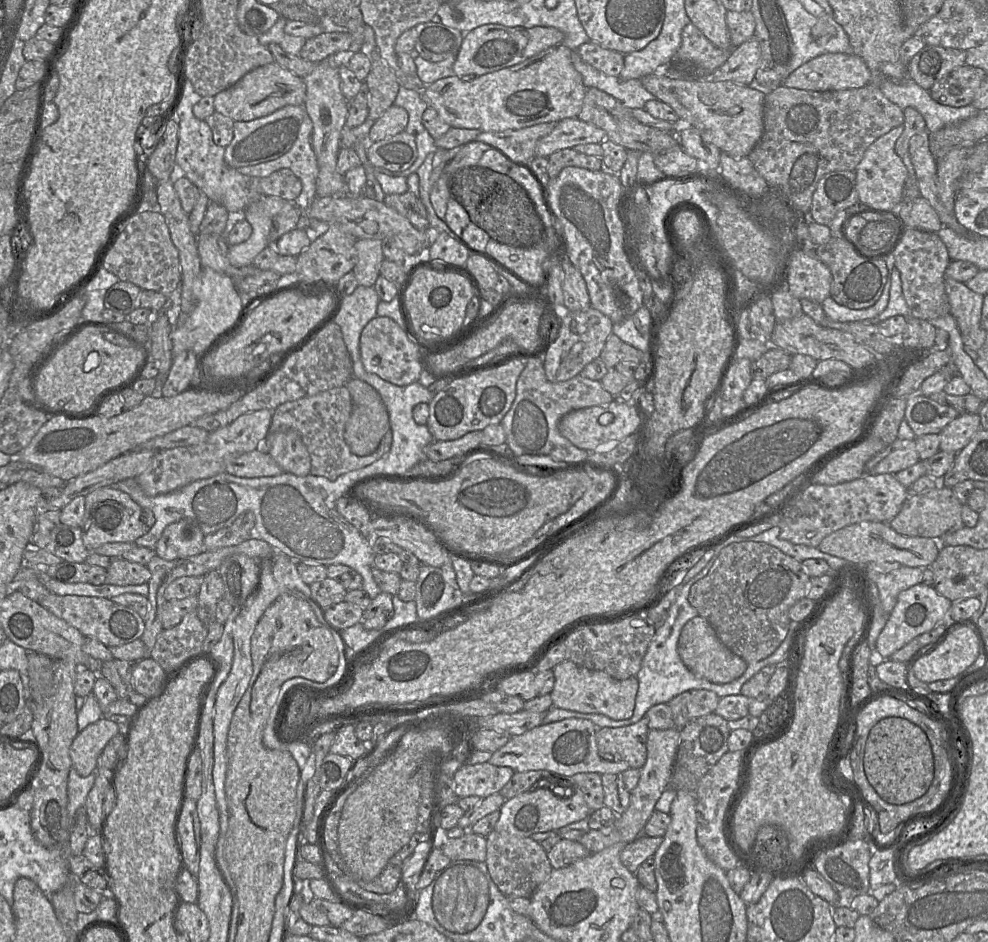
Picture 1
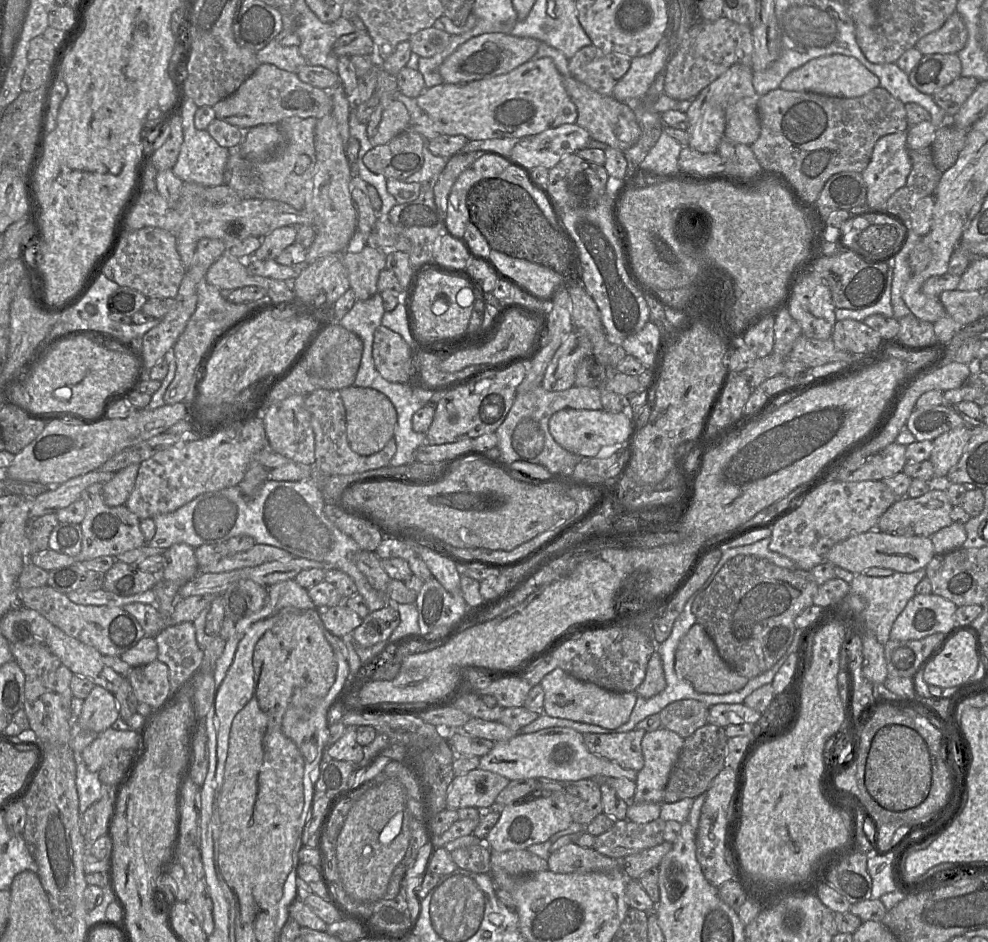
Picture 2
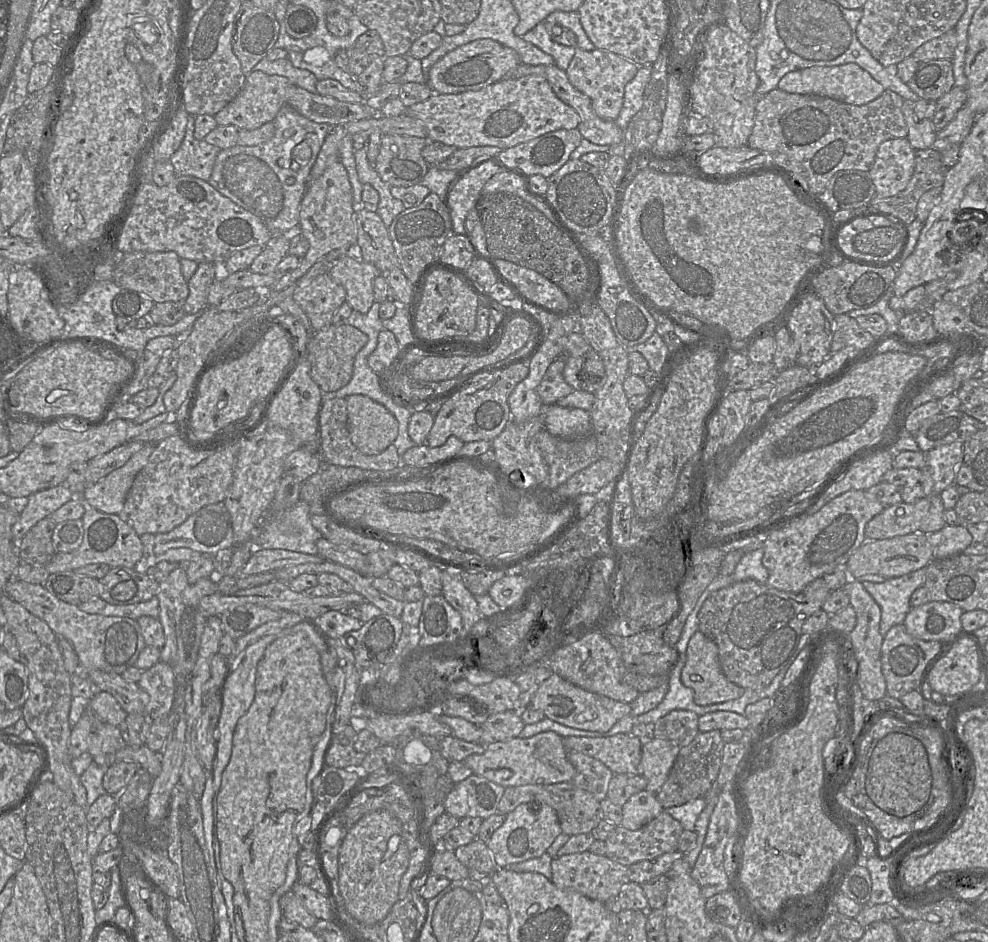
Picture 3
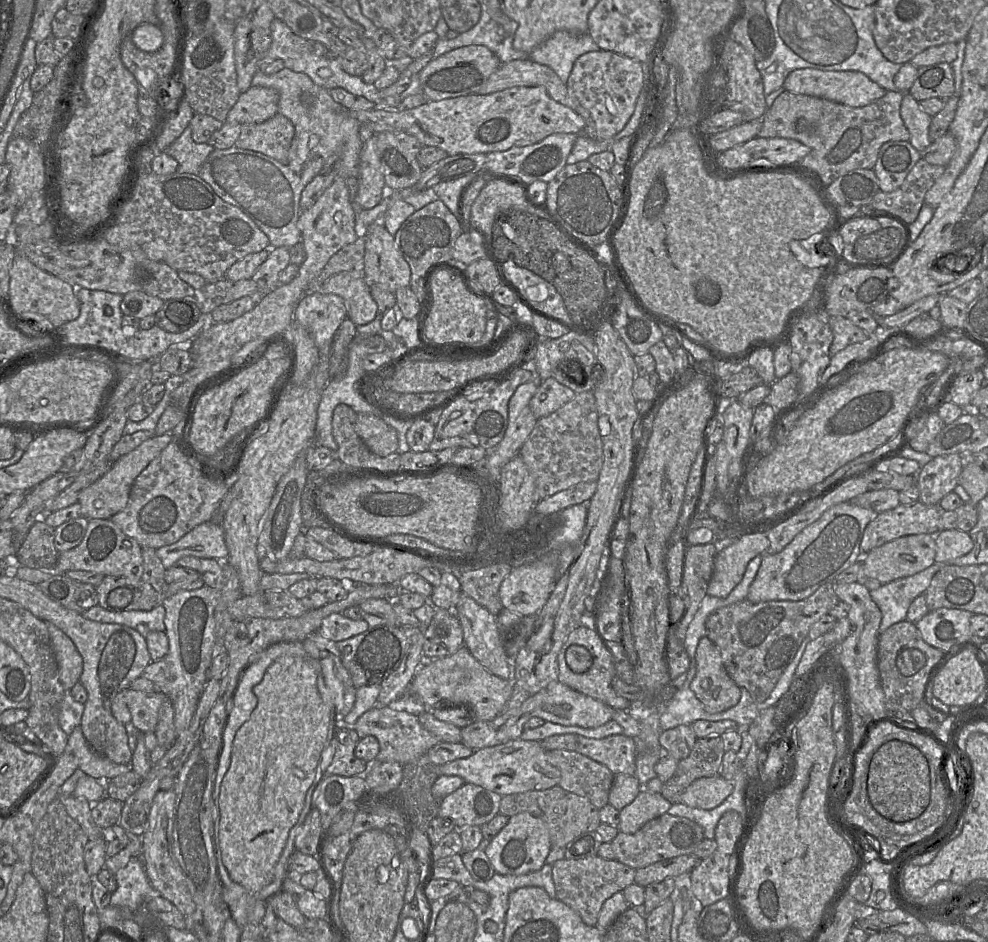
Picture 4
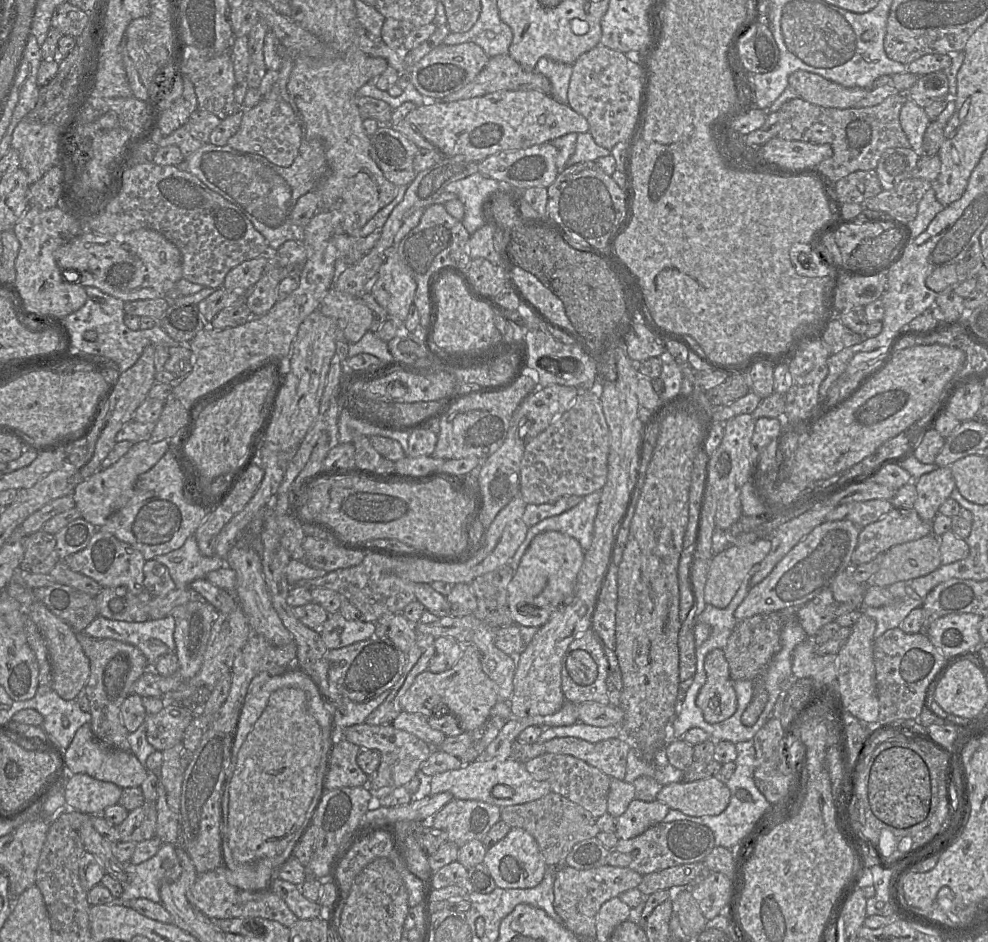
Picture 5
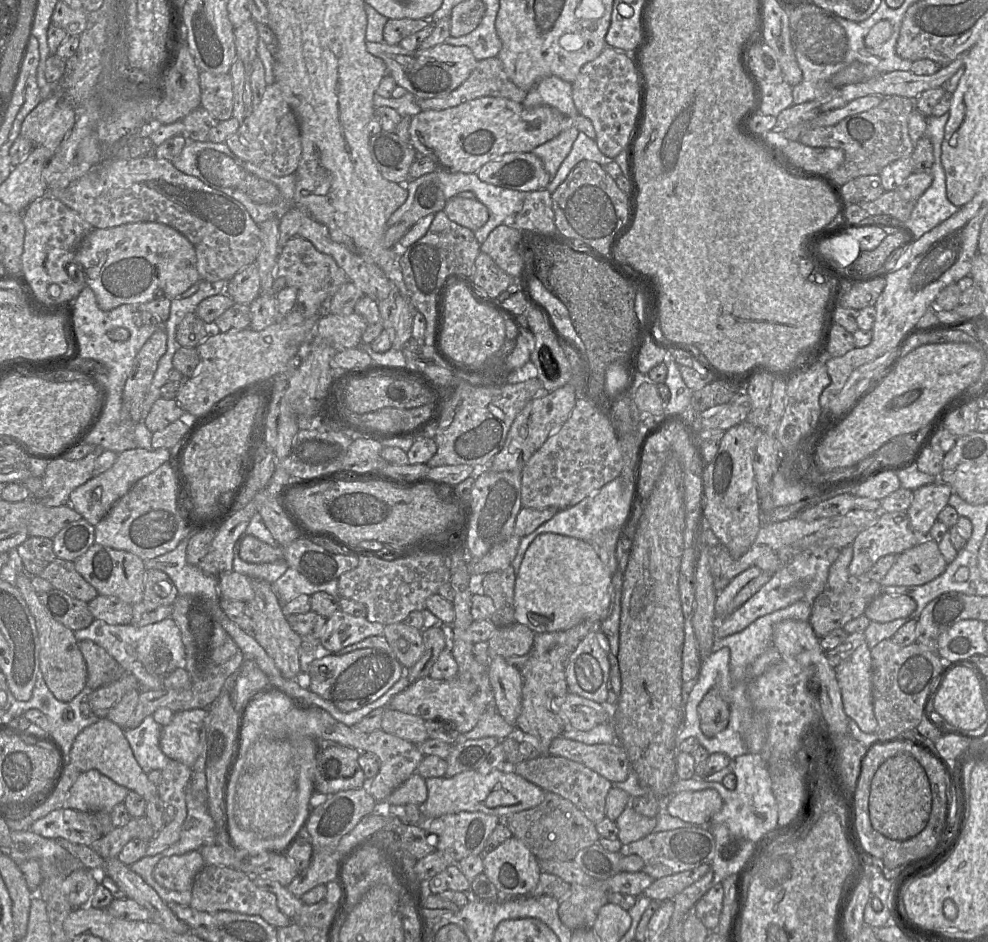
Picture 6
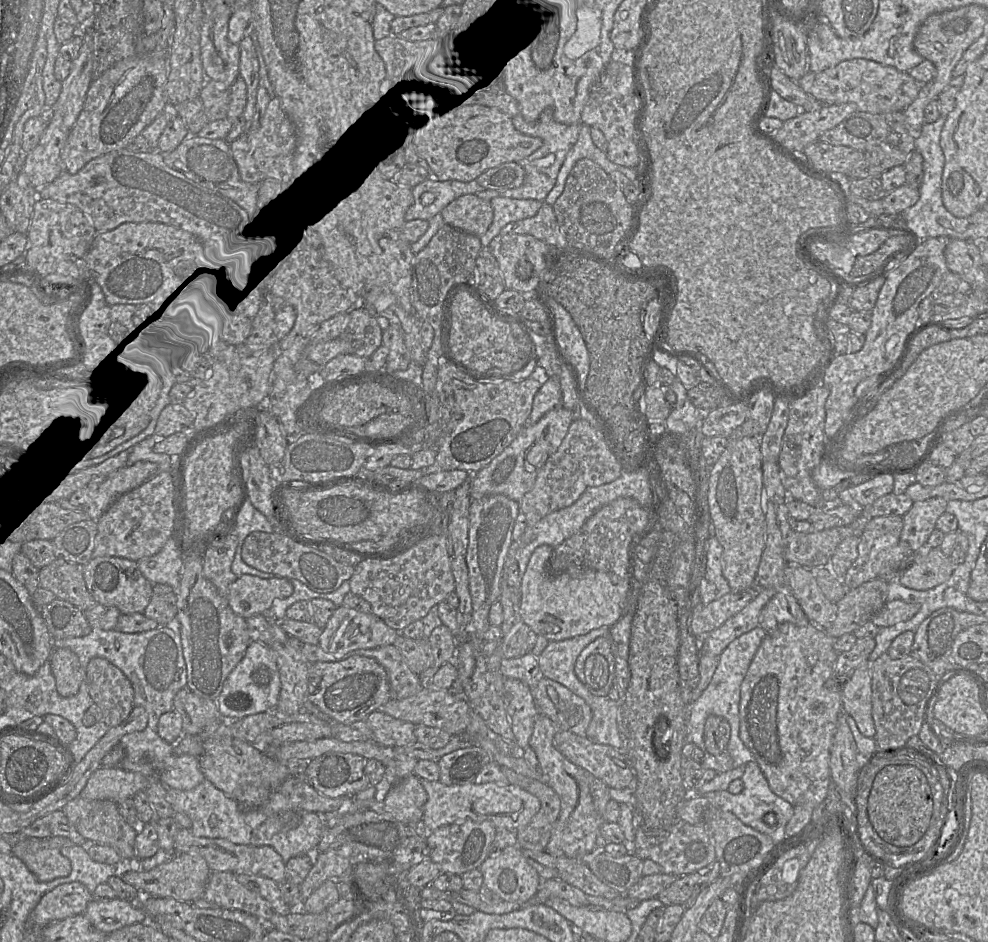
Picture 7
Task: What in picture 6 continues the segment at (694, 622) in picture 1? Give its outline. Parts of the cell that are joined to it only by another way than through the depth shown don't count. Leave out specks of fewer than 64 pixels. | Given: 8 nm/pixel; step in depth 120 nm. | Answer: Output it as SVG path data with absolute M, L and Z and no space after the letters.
M711 689L698 706L700 728L704 735L713 737L726 729L730 722L730 706L716 689Z

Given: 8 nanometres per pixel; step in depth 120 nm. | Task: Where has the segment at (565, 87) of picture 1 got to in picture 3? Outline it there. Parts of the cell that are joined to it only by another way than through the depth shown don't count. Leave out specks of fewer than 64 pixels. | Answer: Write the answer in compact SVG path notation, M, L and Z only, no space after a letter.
M540 75L505 77L479 90L452 94L432 93L427 100L408 107L405 113L425 124L428 141L439 141L456 148L497 146L506 149L558 129L577 128L579 124L578 113L559 99L548 81Z

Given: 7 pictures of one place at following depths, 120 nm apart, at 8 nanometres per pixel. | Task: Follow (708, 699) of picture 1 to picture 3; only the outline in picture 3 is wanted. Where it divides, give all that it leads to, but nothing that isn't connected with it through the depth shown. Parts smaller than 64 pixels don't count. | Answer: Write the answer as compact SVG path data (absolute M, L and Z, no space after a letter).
M673 710L654 724L654 737L676 742L680 747L688 745L700 732L699 715L687 710Z

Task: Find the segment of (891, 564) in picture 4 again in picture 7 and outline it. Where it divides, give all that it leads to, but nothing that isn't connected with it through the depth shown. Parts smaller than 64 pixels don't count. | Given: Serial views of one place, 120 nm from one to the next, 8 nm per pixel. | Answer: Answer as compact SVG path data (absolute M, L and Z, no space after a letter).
M925 547L913 553L914 562L898 578L903 586L927 590L946 582L951 577L955 565L939 547Z

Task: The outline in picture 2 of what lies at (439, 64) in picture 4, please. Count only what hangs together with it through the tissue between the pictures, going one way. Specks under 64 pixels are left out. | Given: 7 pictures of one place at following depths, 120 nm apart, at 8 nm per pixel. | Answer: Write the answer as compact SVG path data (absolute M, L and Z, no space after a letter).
M484 33L474 36L460 45L440 66L439 72L444 83L457 84L487 79L505 74L533 59L540 40L518 37L507 33Z

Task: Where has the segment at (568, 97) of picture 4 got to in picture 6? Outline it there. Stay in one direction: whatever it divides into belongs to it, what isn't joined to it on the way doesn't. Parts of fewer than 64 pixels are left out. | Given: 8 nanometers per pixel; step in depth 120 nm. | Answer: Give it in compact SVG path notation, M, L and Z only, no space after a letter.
M496 57L479 60L470 76L455 90L439 98L416 98L422 110L443 110L484 96L507 98L522 103L527 91L516 86Z

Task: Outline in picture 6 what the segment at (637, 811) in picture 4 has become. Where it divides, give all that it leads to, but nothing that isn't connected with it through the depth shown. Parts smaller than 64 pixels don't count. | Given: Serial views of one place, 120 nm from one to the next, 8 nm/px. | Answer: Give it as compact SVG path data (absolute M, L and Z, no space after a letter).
M627 806L616 824L619 829L618 839L623 845L627 845L652 833L657 825L657 818L638 814L631 806Z

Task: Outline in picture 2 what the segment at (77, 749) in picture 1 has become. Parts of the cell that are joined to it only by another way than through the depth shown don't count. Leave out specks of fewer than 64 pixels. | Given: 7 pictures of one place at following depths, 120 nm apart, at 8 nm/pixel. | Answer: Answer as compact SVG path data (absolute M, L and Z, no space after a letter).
M110 727L99 733L96 739L81 753L87 769L98 772L120 750L132 751L138 761L145 751L143 734L128 729L120 730Z

